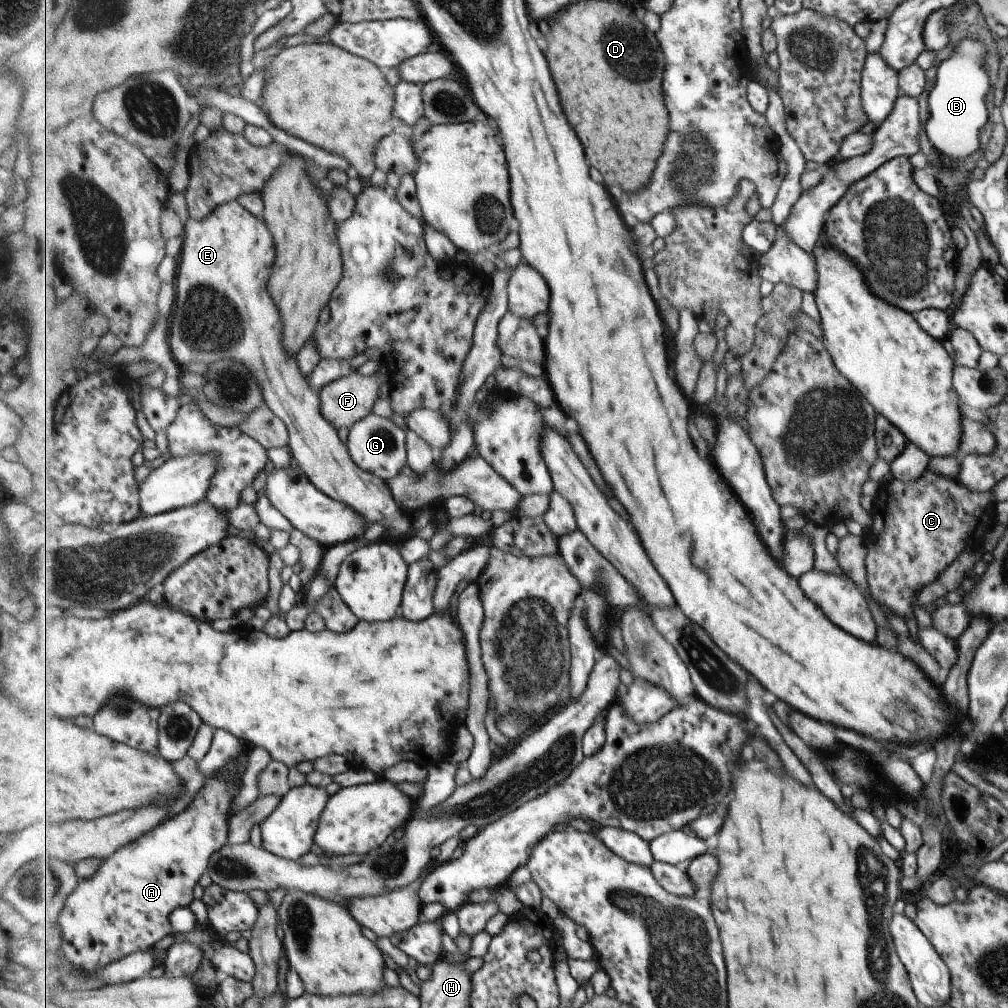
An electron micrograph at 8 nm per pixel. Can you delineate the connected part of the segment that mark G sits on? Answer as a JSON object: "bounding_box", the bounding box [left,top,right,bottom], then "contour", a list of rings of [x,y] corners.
{"bounding_box":[347,412,407,483],"contour":[[[374,412],[350,428],[347,445],[351,458],[363,470],[377,475],[387,483],[407,466],[407,432],[391,418],[383,418]]]}

